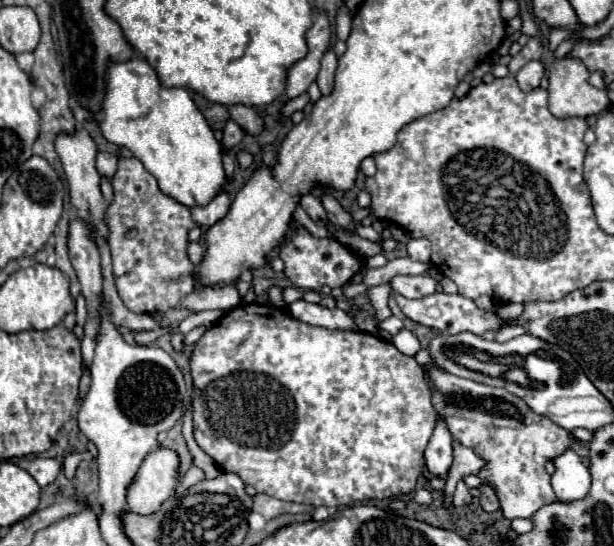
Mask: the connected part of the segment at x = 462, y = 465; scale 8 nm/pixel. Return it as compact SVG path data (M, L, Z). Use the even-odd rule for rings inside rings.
M453 442L453 464L447 474L447 486L444 489L444 506L452 511L452 496L455 490L455 484L469 476L469 474L479 474L481 468L485 468L485 460L475 454L473 448L467 448L459 442Z

